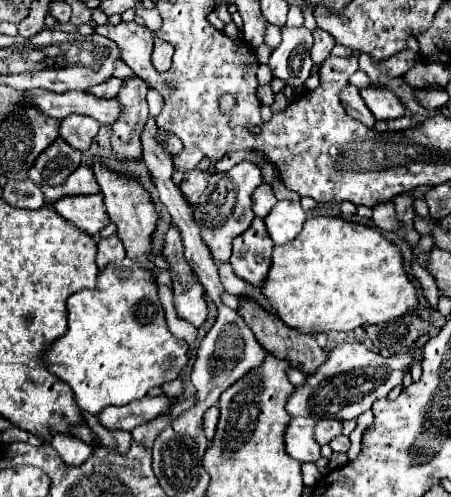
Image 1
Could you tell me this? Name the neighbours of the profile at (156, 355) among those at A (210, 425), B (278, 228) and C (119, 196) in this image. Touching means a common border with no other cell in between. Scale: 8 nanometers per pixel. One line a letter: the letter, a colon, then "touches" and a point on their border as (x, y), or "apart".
A: apart
B: apart
C: touches (139, 262)

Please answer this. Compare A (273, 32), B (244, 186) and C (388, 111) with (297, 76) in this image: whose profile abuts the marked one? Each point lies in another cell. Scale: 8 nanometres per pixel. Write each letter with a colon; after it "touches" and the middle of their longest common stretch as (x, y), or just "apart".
A: touches (280, 41)
B: apart
C: apart

